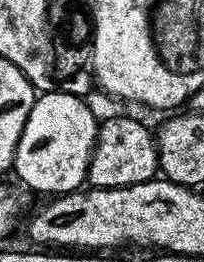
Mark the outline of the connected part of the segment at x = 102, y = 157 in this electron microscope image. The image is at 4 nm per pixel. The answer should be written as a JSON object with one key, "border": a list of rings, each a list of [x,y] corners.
{"border":[[[114,116],[111,120],[103,119],[98,125],[98,137],[92,150],[90,165],[86,171],[86,179],[92,188],[127,188],[140,182],[148,182],[159,175],[158,141],[155,133],[150,132],[138,120],[130,116]]]}

